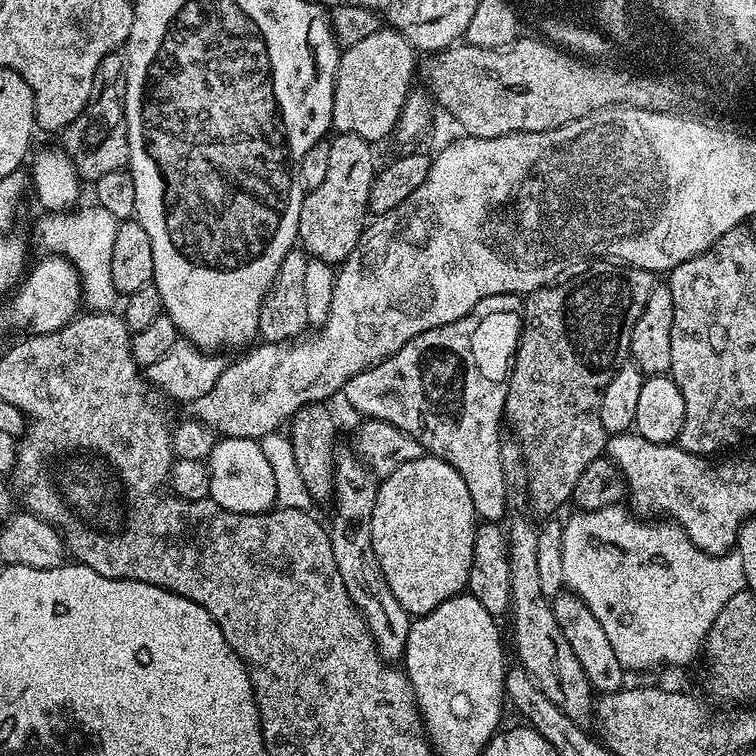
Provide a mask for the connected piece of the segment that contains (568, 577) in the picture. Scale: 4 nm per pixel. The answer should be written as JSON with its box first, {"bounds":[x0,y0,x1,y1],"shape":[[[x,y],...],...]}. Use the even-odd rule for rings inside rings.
{"bounds":[562,506,745,669],"shape":[[[615,506],[594,510],[593,512],[577,511],[576,516],[566,520],[564,527],[564,545],[562,546],[562,561],[565,571],[564,583],[580,600],[590,608],[590,613],[598,620],[599,625],[605,630],[610,645],[614,648],[614,653],[618,656],[625,669],[648,668],[651,664],[659,666],[684,666],[687,660],[692,660],[701,651],[704,639],[708,636],[708,631],[712,625],[712,619],[718,618],[720,608],[734,598],[734,594],[745,591],[744,571],[742,570],[742,558],[735,550],[726,552],[722,556],[711,556],[698,546],[675,522],[649,522],[639,515],[633,514],[627,507]]]}

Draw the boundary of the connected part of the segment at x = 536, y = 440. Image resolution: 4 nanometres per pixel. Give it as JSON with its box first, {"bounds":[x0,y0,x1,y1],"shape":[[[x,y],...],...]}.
{"bounds":[504,287,634,513],"shape":[[[547,287],[540,288],[536,292],[527,293],[523,297],[524,309],[522,312],[520,345],[516,347],[512,371],[508,377],[508,393],[504,403],[504,416],[507,423],[508,420],[512,423],[512,428],[516,431],[514,433],[515,439],[520,445],[521,452],[524,453],[524,462],[528,469],[528,499],[533,513],[556,512],[564,503],[568,504],[572,499],[572,491],[576,487],[582,472],[586,470],[590,463],[605,455],[610,433],[602,426],[602,418],[600,417],[602,394],[606,390],[606,386],[610,386],[610,378],[614,378],[614,374],[618,374],[618,370],[624,367],[632,351],[630,338],[632,337],[634,324],[616,324],[616,328],[612,328],[612,324],[568,324],[568,320],[560,320],[560,312],[552,312],[552,308],[556,308],[556,304],[560,304],[560,296],[564,296],[564,292],[551,292]]]}

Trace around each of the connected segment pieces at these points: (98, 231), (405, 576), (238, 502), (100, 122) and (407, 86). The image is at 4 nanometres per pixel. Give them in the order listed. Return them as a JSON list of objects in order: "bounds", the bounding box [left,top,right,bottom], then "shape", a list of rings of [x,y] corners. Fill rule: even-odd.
[{"bounds":[36,206,122,312],"shape":[[[99,206],[79,208],[44,214],[36,224],[36,240],[45,248],[45,253],[63,256],[75,266],[80,275],[80,291],[85,309],[110,312],[122,300],[122,293],[114,286],[114,278],[110,275],[110,258],[114,251],[114,234],[118,221],[108,210]]]},{"bounds":[372,454,478,618],"shape":[[[425,454],[414,462],[406,462],[406,466],[398,466],[398,470],[394,470],[394,474],[385,476],[379,481],[376,489],[376,501],[374,502],[374,518],[372,519],[374,554],[378,554],[382,574],[386,574],[386,582],[390,582],[390,590],[394,590],[394,598],[398,598],[398,602],[402,602],[402,606],[408,611],[409,616],[413,618],[425,616],[427,612],[434,610],[451,596],[461,595],[467,589],[477,527],[478,517],[474,510],[474,502],[470,498],[470,490],[462,478],[462,474],[458,474],[458,470],[454,470],[454,466],[450,466],[444,460],[439,460],[436,456]]]},{"bounds":[208,436,277,514],"shape":[[[225,436],[217,439],[212,453],[208,455],[209,497],[218,506],[231,512],[250,514],[267,512],[277,503],[274,472],[266,454],[262,454],[259,440]]]},{"bounds":[62,50,128,182],"shape":[[[113,50],[102,58],[96,71],[96,84],[87,106],[62,133],[62,147],[74,162],[81,181],[95,182],[103,175],[119,172],[128,162],[128,127],[124,117],[124,95],[126,94],[126,60],[119,51]]]},{"bounds":[332,26,417,142],"shape":[[[382,26],[358,42],[347,45],[340,55],[336,75],[332,128],[337,133],[358,134],[363,140],[377,142],[396,132],[402,106],[413,91],[412,75],[416,72],[417,49],[401,32]]]}]

